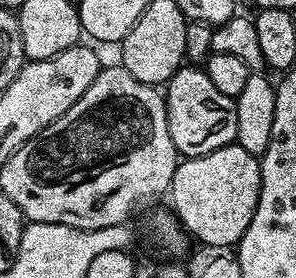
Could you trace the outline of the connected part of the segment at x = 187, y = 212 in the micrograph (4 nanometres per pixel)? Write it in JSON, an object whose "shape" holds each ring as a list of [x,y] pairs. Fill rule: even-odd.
{"shape":[[[236,143],[211,151],[211,155],[186,157],[178,164],[171,194],[172,212],[190,238],[225,251],[236,246],[255,215],[261,190],[261,162]]]}

